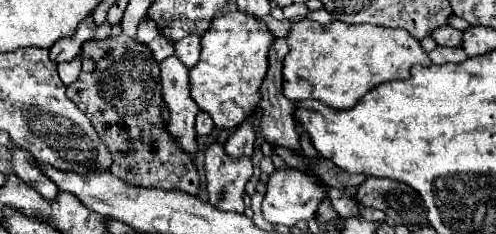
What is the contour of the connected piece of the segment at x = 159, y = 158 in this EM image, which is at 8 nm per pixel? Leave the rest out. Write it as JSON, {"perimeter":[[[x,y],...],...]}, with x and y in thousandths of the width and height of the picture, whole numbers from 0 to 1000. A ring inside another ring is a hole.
{"perimeter":[[[242,150],[234,167],[214,167],[202,184],[169,184],[165,244],[181,244],[190,269],[190,321],[177,346],[161,346],[133,372],[133,406],[153,440],[153,457],[181,509],[181,526],[194,543],[194,560],[206,560],[202,577],[210,611],[218,620],[218,645],[226,662],[222,731],[250,765],[258,791],[286,791],[286,799],[319,799],[319,808],[363,808],[375,825],[399,825],[399,739],[379,662],[363,645],[347,577],[339,577],[335,526],[323,500],[327,457],[327,406],[323,406],[323,278],[306,252],[294,192],[274,184],[258,167],[254,150]]]}

